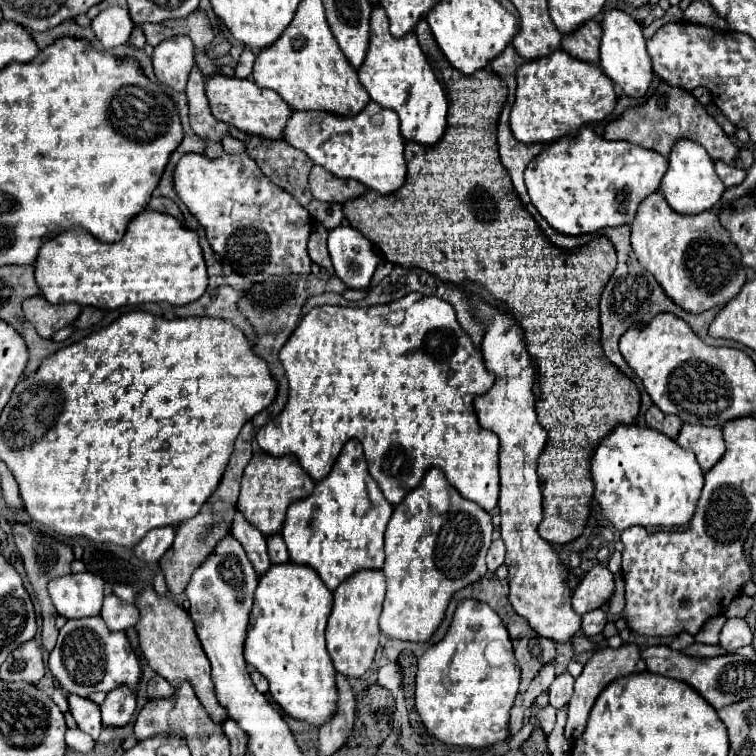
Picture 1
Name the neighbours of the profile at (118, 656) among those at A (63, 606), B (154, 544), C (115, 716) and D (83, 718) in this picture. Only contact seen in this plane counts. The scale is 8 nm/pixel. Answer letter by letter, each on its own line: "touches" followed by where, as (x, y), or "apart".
A: touches (83, 617)
B: apart
C: touches (126, 687)
D: touches (77, 694)

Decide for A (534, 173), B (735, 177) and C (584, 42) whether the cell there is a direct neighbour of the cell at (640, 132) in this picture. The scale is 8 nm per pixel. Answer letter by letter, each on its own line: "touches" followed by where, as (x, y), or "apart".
A: touches (636, 145)
B: touches (724, 162)
C: apart

